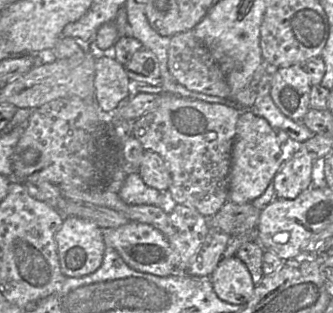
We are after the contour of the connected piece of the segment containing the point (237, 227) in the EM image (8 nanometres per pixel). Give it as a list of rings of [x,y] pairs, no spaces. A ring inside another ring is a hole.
[[[226,201],[222,208],[208,218],[210,228],[218,228],[230,236],[237,236],[248,231],[255,231],[261,210],[251,203],[236,204]]]

